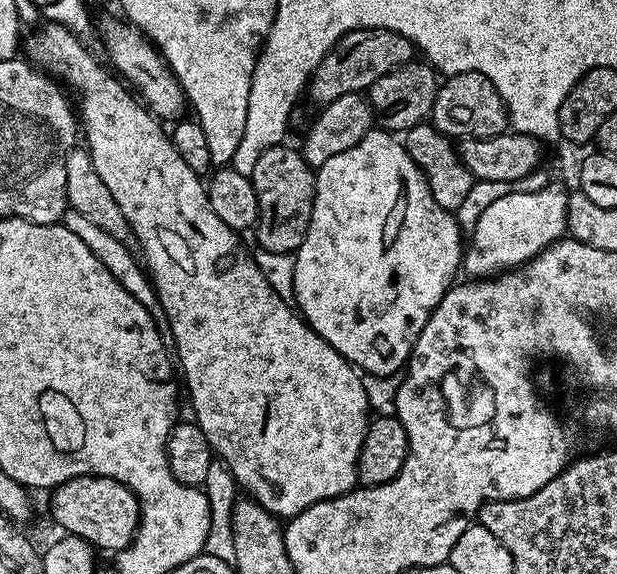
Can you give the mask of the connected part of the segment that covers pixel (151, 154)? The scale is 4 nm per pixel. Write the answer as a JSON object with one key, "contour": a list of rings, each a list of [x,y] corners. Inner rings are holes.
{"contour":[[[55,22],[43,26],[42,30],[35,31],[26,42],[24,39],[23,50],[29,53],[26,54],[28,61],[32,62],[34,66],[44,70],[54,79],[60,80],[70,91],[73,89],[77,93],[75,106],[79,111],[79,126],[83,131],[84,145],[95,164],[95,172],[99,172],[103,184],[107,184],[111,196],[115,196],[115,204],[119,204],[119,212],[123,212],[123,216],[127,216],[127,224],[137,238],[139,254],[140,250],[142,254],[140,257],[147,267],[153,289],[157,292],[157,299],[161,301],[161,307],[173,333],[172,349],[175,351],[175,358],[179,363],[179,374],[183,379],[184,389],[185,386],[189,389],[189,402],[193,405],[194,414],[192,417],[203,432],[203,436],[207,436],[207,444],[211,444],[214,455],[224,462],[226,468],[233,474],[238,487],[248,497],[259,503],[268,514],[276,514],[281,520],[295,517],[299,512],[311,508],[311,504],[319,504],[328,498],[337,498],[340,494],[346,494],[348,490],[354,489],[358,485],[359,448],[363,448],[363,436],[371,421],[369,394],[365,391],[364,384],[361,383],[362,375],[357,367],[352,366],[342,354],[335,352],[335,348],[331,348],[331,344],[327,344],[327,340],[323,340],[323,336],[316,334],[290,303],[285,302],[276,294],[271,284],[267,282],[266,276],[263,276],[263,272],[257,267],[254,255],[249,250],[245,251],[245,246],[241,243],[242,235],[238,231],[227,228],[227,224],[223,224],[223,220],[219,220],[219,216],[215,216],[209,203],[209,192],[202,175],[191,172],[191,168],[187,168],[183,156],[179,156],[179,152],[175,152],[172,137],[167,133],[167,130],[161,127],[164,125],[145,109],[134,93],[114,73],[108,69],[105,71],[101,67],[103,65],[102,59],[95,57],[91,51],[88,51],[67,27]]]}

